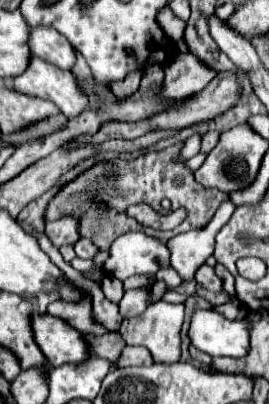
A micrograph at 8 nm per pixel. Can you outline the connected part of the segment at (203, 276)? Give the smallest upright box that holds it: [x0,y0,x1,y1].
[194,263,222,293]

